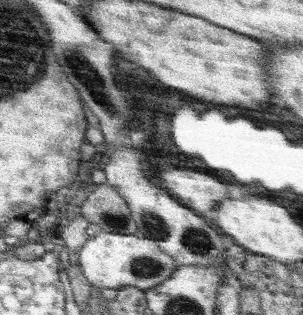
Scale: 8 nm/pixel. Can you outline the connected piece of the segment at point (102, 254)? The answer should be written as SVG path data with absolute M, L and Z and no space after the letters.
M100 232L88 237L79 249L79 268L82 269L82 274L89 285L100 288L119 289L133 286L146 292L149 288L171 279L175 269L179 268L175 262L151 237L139 234Z

